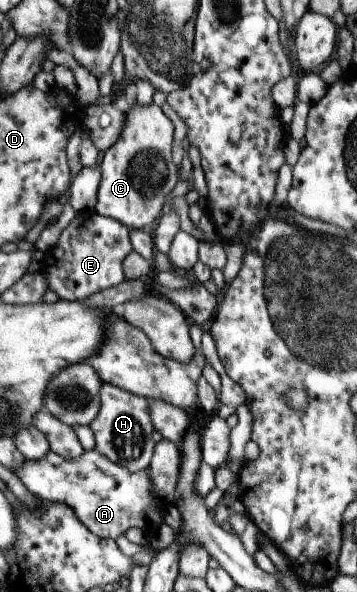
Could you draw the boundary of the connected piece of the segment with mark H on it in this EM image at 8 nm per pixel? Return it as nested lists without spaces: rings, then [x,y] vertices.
[[[103,381],[99,394],[98,414],[89,424],[94,438],[93,450],[106,456],[110,462],[124,466],[128,472],[147,471],[155,446],[151,438],[153,427],[148,413],[148,402]]]

